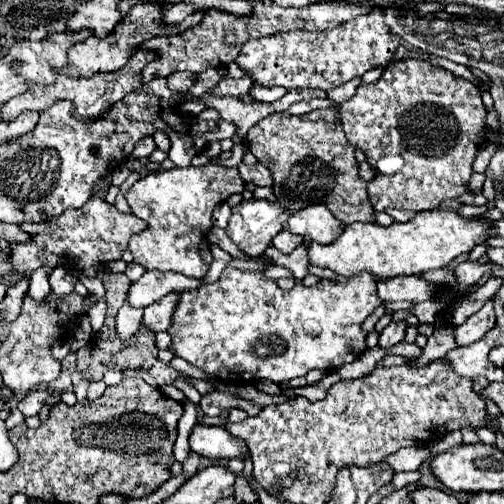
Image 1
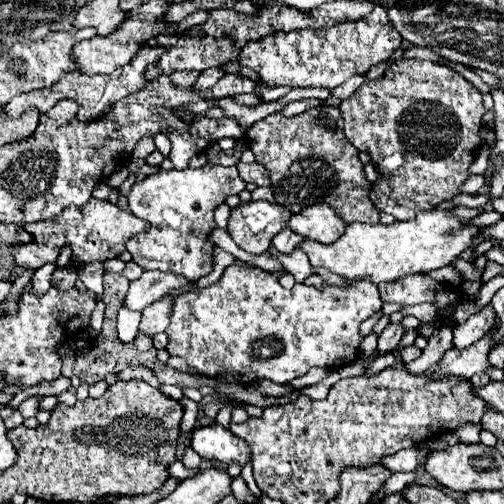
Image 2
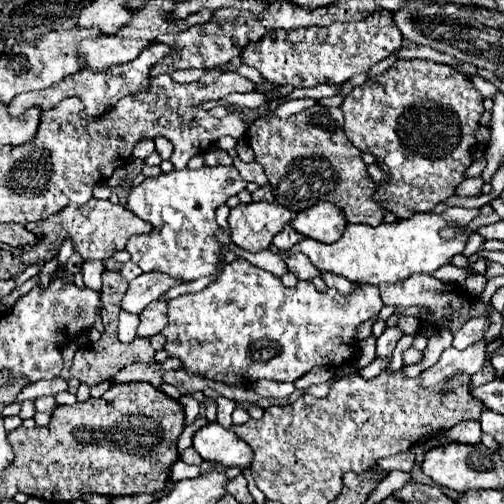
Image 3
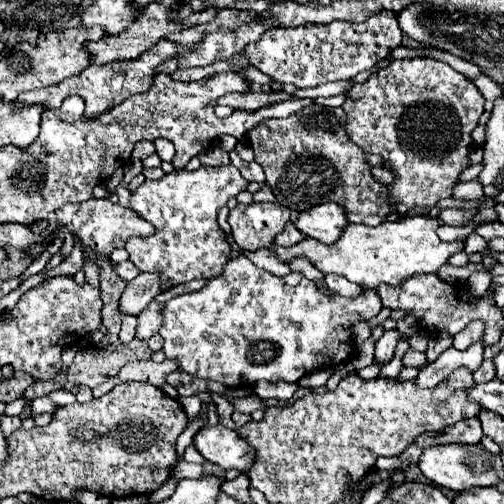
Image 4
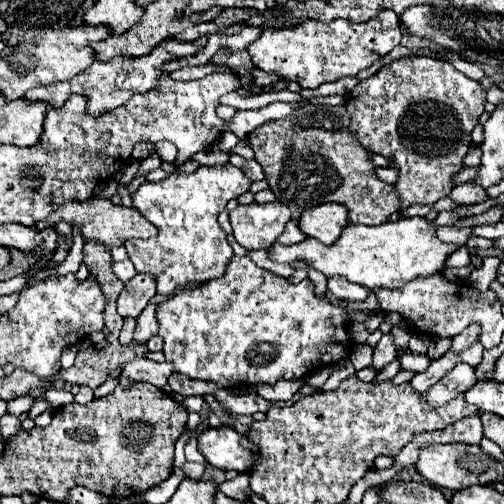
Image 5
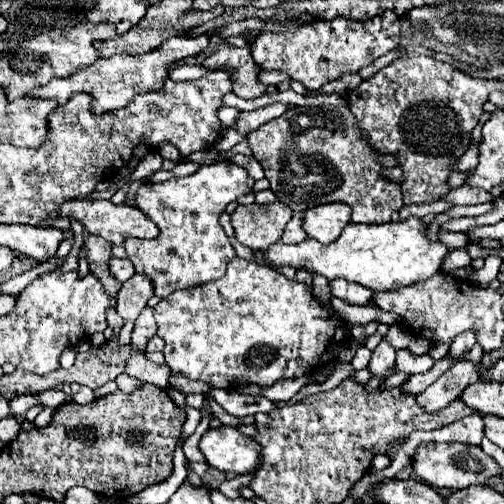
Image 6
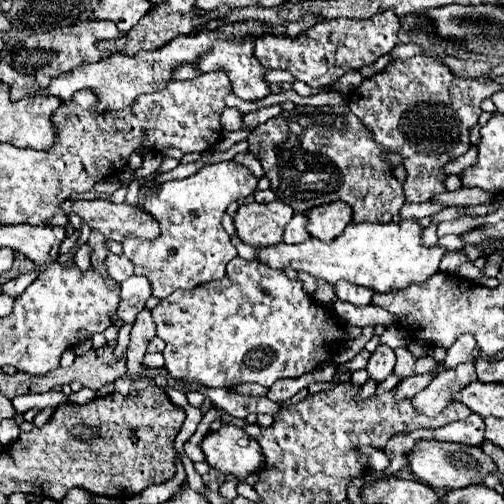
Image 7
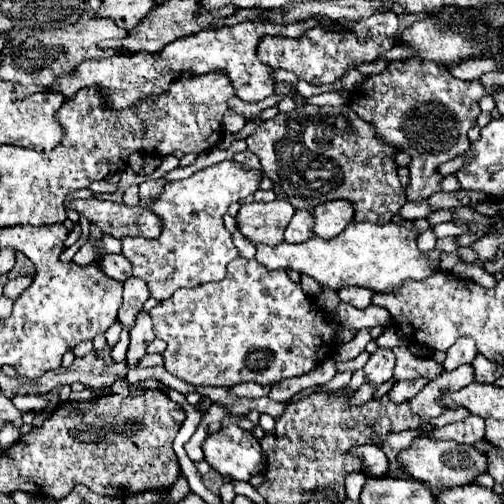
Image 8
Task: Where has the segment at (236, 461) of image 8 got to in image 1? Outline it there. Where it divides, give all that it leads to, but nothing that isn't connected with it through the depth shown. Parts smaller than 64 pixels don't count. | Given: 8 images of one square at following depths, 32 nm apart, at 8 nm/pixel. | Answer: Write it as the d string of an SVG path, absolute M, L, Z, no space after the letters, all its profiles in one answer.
M196 424L190 434L190 448L204 458L212 460L244 460L248 446L244 440L232 436L224 426Z

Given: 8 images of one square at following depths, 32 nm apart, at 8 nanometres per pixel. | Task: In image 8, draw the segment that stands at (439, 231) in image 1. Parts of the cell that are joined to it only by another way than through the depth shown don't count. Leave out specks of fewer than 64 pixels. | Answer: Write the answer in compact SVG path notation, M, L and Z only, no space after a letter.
M350 222L332 240L312 236L310 240L300 242L300 244L282 242L272 248L268 248L264 244L256 244L256 260L258 260L258 264L262 264L268 270L292 268L300 274L314 278L322 288L330 288L330 290L340 290L342 286L362 286L362 288L370 288L374 292L392 292L392 290L400 288L400 284L404 284L404 280L428 278L432 274L432 266L440 260L440 250L420 252L416 246L416 236L418 236L418 232L412 226L412 222L406 222L404 226L398 226L394 222L390 222L386 226L376 226L376 224L368 224L368 222Z

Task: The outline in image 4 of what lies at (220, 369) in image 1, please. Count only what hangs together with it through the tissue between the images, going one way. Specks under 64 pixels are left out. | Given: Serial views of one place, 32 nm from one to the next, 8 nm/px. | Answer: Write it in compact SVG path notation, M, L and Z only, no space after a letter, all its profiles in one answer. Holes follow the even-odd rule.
M236 256L226 266L222 276L212 278L202 290L186 292L168 300L162 308L164 354L178 362L178 370L196 378L222 382L226 388L254 386L260 380L266 382L296 382L322 366L338 366L352 354L352 326L360 320L368 320L382 310L376 290L366 290L360 298L328 296L318 292L316 284L302 280L298 286L288 286L282 278L254 266L248 258ZM268 342L268 348L258 344Z

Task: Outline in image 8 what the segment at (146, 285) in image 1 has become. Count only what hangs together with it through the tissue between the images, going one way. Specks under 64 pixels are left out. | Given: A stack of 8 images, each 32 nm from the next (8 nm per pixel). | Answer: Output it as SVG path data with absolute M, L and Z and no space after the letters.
M128 278L124 282L124 302L122 302L122 308L120 308L120 316L118 316L118 322L122 324L122 328L126 330L132 330L132 324L134 324L134 318L136 314L142 310L142 304L148 300L148 288L144 284L144 280L138 280L138 278Z

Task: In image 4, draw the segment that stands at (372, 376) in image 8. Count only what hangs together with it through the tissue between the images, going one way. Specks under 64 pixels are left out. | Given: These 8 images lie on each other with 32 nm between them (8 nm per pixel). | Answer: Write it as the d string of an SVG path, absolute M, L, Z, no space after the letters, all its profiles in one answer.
M388 330L384 332L384 336L376 342L376 354L374 354L374 362L376 364L386 364L392 360L394 356L394 348L398 344L398 332L396 330Z

